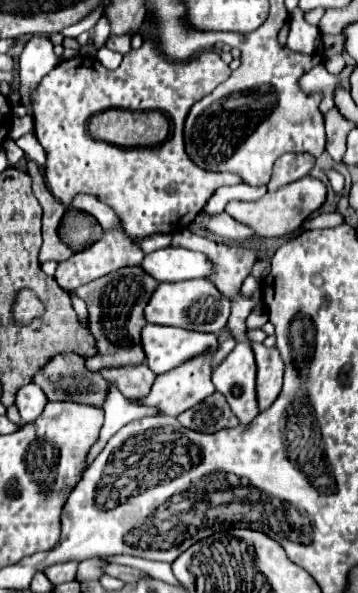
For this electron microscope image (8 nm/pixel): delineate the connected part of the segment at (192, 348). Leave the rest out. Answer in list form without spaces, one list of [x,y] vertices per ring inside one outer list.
[[[146,323],[142,329],[142,347],[148,367],[154,373],[166,373],[208,349],[216,351],[218,337],[178,327]]]

